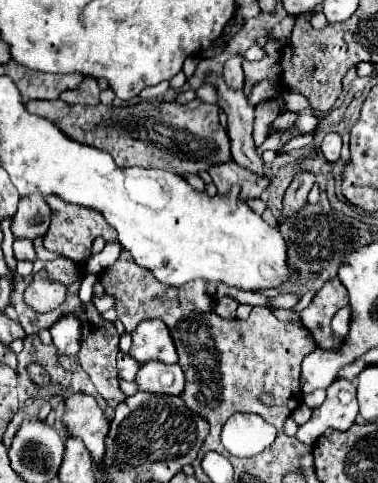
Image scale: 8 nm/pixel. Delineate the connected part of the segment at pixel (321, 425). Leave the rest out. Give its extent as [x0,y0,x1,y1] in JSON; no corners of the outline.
[298,379,358,445]

